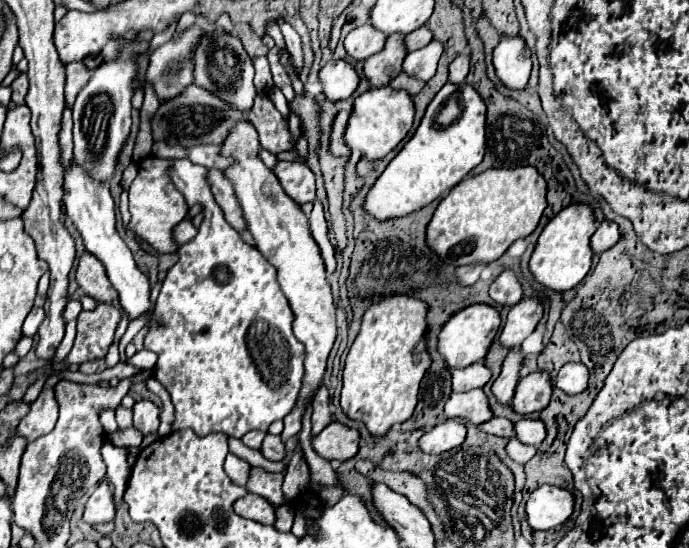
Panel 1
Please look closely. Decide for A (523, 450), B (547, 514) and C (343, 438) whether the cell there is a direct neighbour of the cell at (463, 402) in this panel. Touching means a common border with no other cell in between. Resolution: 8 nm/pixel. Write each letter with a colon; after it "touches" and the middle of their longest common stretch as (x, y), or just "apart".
A: apart
B: apart
C: apart

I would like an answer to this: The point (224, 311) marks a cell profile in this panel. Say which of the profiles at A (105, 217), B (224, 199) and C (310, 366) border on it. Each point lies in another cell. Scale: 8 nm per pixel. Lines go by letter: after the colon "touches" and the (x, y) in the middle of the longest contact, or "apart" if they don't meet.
A: touches (156, 319)
B: touches (219, 205)
C: touches (291, 325)

